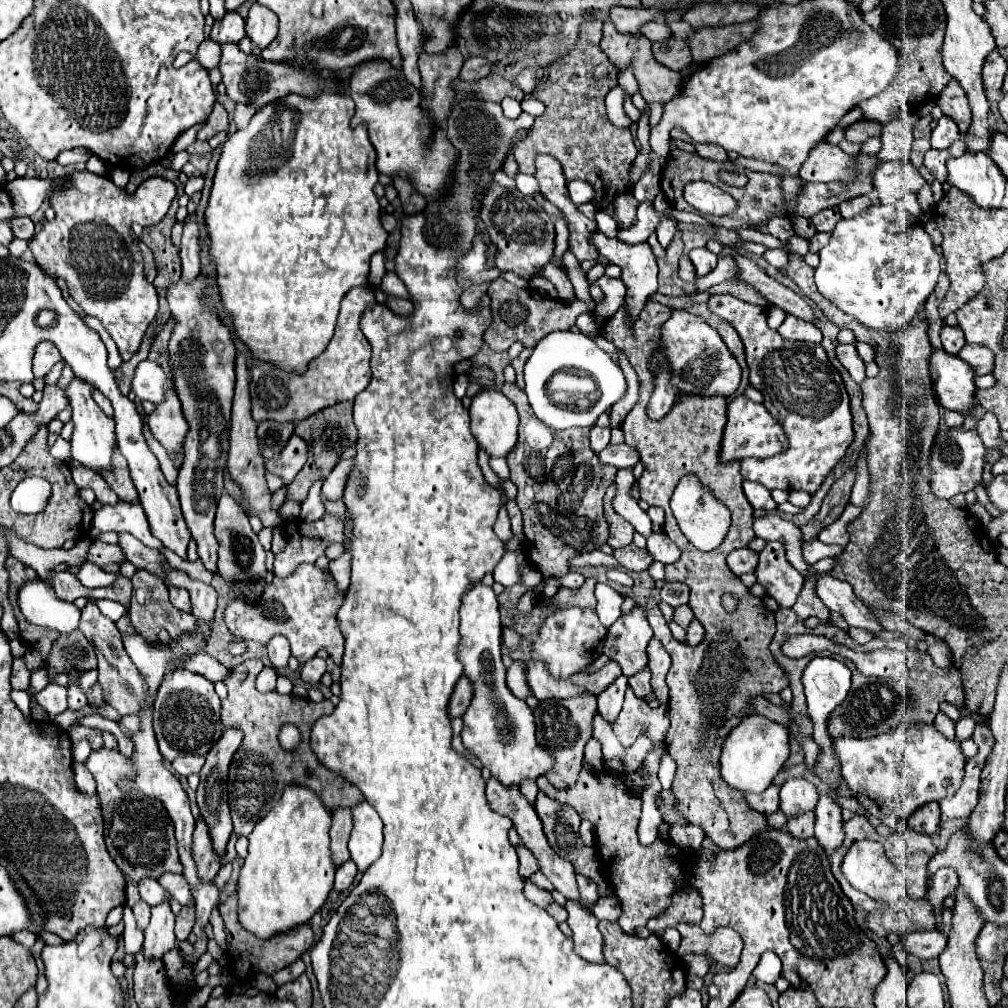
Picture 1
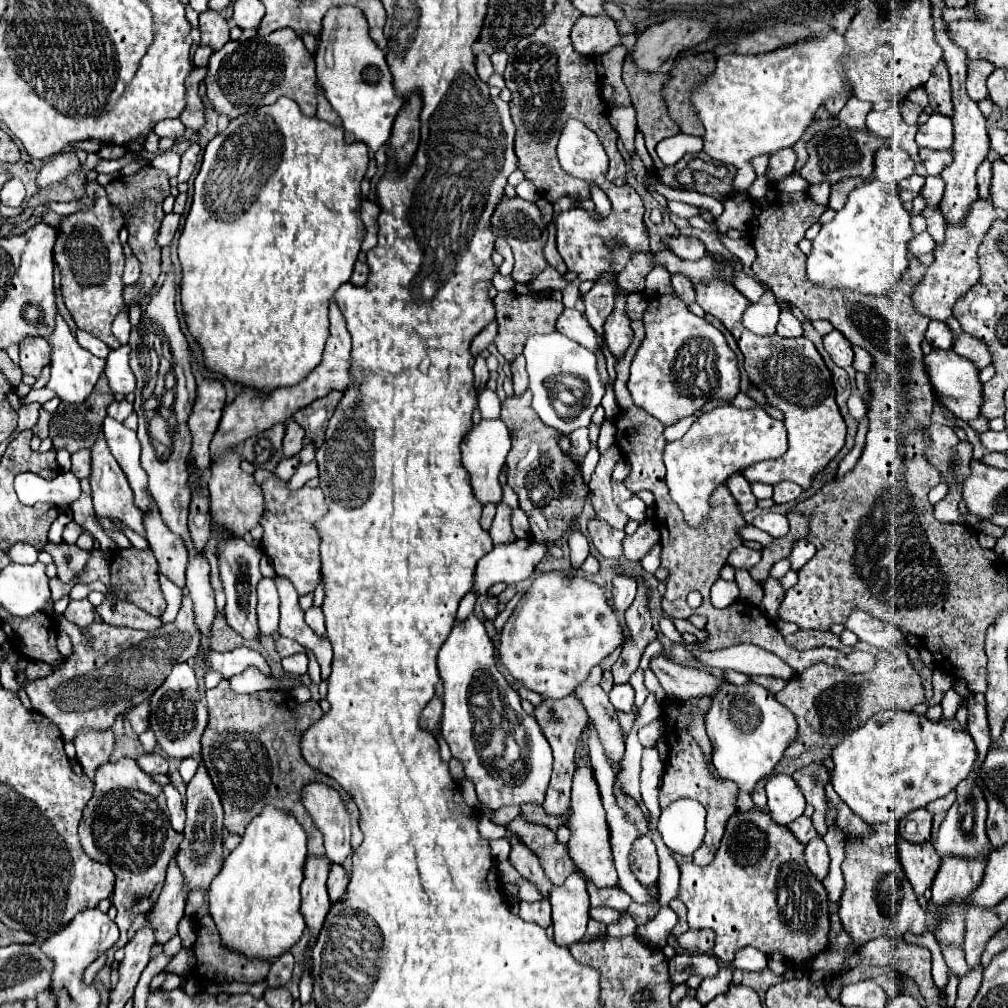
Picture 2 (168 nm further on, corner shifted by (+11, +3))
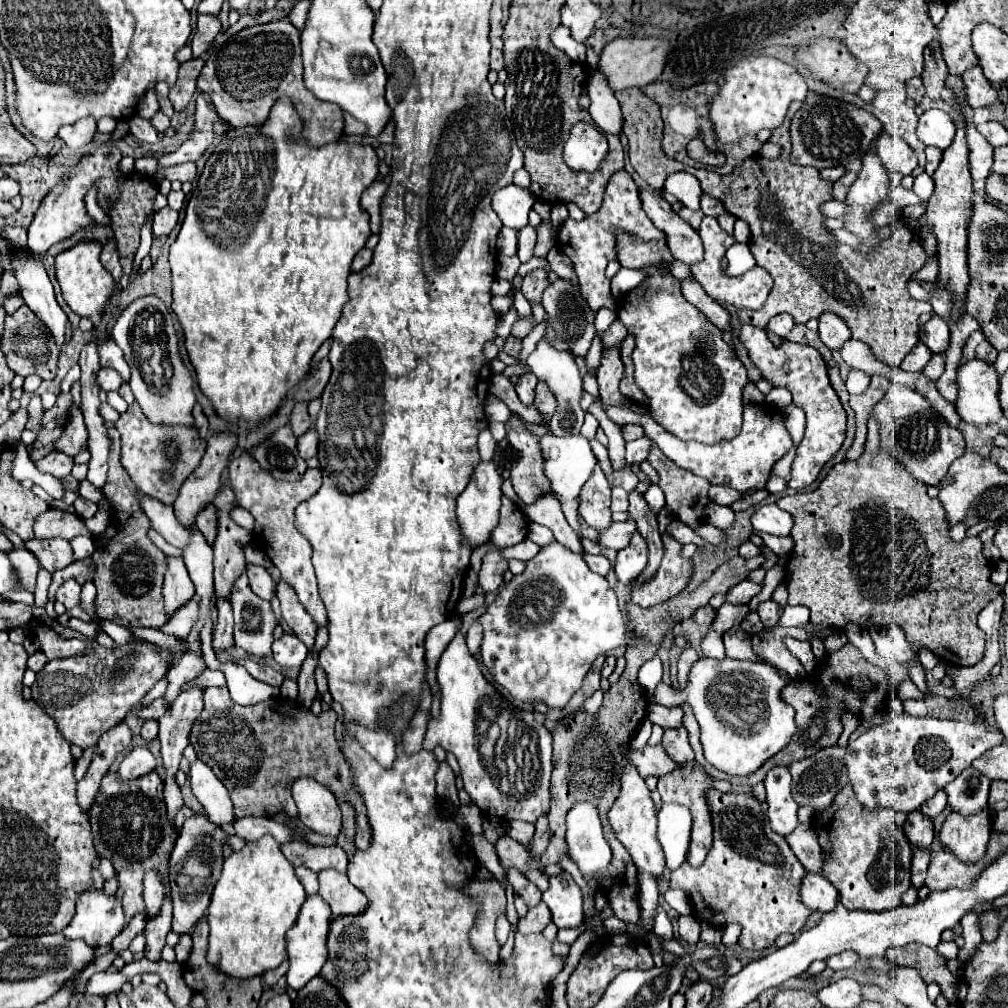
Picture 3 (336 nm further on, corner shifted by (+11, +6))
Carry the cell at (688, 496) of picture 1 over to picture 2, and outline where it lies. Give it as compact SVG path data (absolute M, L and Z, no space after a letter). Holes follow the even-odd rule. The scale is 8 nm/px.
M715 407L709 413L703 413L679 441L669 441L665 447L663 461L667 467L667 487L671 501L681 509L687 525L697 529L709 519L709 497L719 483L725 483L729 475L741 473L741 469L751 463L777 459L785 451L787 431L783 421L771 417L763 407Z

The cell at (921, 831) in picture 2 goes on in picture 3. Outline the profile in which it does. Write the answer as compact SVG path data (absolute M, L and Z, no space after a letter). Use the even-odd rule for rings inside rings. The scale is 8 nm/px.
M911 812L911 814L907 814L905 834L907 834L907 840L911 842L911 846L915 846L915 848L929 848L933 838L935 838L933 822L927 820L919 812Z

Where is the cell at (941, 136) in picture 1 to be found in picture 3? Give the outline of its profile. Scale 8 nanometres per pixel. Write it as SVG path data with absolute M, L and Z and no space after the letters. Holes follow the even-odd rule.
M931 108L921 114L919 126L917 126L917 136L927 146L937 146L937 148L945 150L955 138L955 124L947 112Z

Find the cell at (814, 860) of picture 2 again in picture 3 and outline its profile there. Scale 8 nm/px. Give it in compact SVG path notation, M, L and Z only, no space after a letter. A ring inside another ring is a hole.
M807 874L803 878L799 898L807 908L819 912L831 912L837 906L837 890L821 874Z

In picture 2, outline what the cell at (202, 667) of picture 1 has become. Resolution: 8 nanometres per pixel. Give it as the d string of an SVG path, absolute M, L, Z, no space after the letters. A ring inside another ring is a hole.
M241 647L241 649L233 649L233 651L227 651L227 653L217 653L217 651L209 651L205 655L205 673L221 673L225 679L231 679L239 673L243 673L249 665L253 667L259 667L265 675L271 675L269 671L269 665L265 663L265 659L257 653L257 651L251 651L247 647Z

